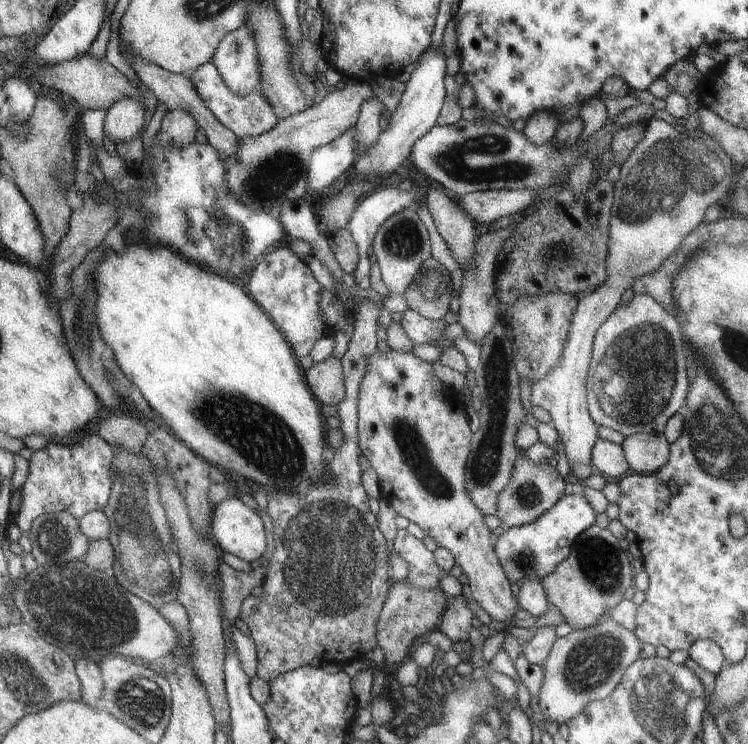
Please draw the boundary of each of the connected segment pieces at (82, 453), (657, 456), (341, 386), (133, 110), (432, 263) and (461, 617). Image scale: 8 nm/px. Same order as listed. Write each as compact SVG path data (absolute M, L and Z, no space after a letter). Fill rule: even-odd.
M98 434L86 436L80 444L74 446L62 446L62 444L52 444L49 442L44 450L36 451L31 459L31 473L23 486L24 506L22 512L15 516L15 522L22 528L23 532L31 532L35 521L40 516L51 513L62 513L67 511L72 517L80 519L89 515L91 511L101 511L108 505L111 494L112 474L115 449L106 444Z
M635 433L625 438L624 457L635 473L656 473L669 458L669 442L662 433Z
M332 356L323 362L314 363L307 370L306 379L323 404L338 406L345 399L344 365Z
M122 96L118 102L107 109L104 131L116 144L128 142L139 136L144 128L146 109L142 100Z
M430 258L421 265L404 298L411 310L431 320L443 319L451 310L453 288L450 272L437 260Z
M460 595L451 600L450 608L446 610L445 616L442 616L442 624L438 630L452 642L463 643L469 640L470 631L475 624L475 615L468 609L465 598Z

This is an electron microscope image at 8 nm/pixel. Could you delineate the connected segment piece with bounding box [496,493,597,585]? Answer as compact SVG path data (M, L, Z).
M580 494L567 495L533 523L505 528L505 533L496 538L497 554L505 574L517 585L526 580L542 581L558 567L562 560L573 552L577 537L597 522L597 514Z

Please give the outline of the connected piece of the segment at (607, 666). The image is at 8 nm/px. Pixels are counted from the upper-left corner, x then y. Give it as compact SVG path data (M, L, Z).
M607 617L599 624L584 629L573 629L570 634L557 638L549 656L542 665L544 680L538 704L546 721L554 720L559 726L583 712L586 704L613 695L625 672L642 655L642 642L630 628Z

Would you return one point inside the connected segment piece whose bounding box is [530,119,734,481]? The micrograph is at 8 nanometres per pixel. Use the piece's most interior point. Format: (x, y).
(666, 188)

